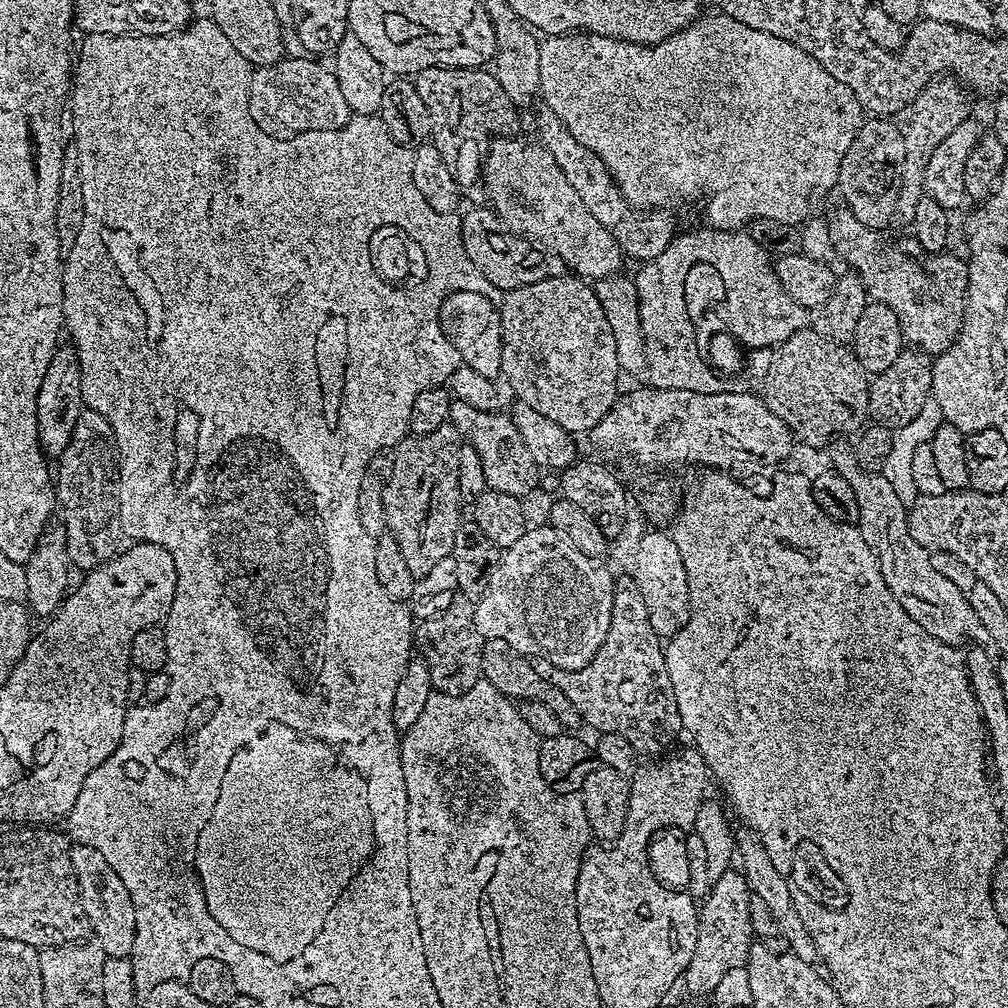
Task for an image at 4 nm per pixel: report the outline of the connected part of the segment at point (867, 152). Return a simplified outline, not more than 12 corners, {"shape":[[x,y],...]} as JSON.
{"shape":[[865,119],[840,163],[838,192],[866,226],[898,212],[901,125]]}

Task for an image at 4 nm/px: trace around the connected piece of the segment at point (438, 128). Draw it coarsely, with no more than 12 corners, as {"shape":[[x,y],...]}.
{"shape":[[495,71],[414,79],[460,189],[482,184],[482,145],[513,135],[518,106]]}

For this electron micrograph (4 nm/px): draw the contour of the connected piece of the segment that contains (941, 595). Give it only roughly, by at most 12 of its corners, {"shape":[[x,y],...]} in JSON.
{"shape":[[855,447],[831,467],[858,501],[856,527],[890,594],[926,634],[987,645],[966,593],[914,542],[906,500]]}

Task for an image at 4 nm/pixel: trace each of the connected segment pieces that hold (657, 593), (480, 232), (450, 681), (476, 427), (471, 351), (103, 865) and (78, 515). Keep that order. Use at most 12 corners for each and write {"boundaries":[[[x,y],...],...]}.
{"boundaries":[[[648,530],[630,569],[650,626],[671,638],[692,617],[682,550]],[[491,207],[459,217],[466,258],[501,290],[565,275]],[[457,595],[419,621],[414,648],[433,689],[461,696],[482,679],[476,605]],[[453,399],[491,491],[528,498],[541,469],[511,415]],[[454,292],[440,320],[461,365],[499,381],[497,301]],[[85,844],[74,878],[95,943],[131,957],[134,902],[122,878]],[[85,408],[54,472],[68,558],[121,551],[114,430]]]}

